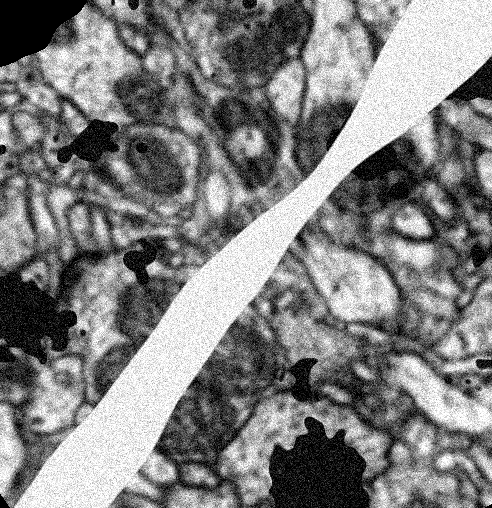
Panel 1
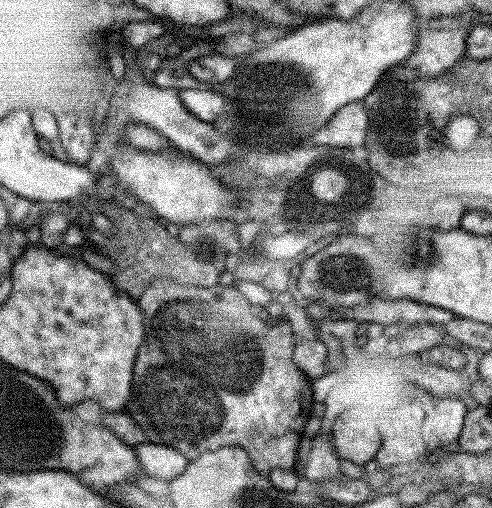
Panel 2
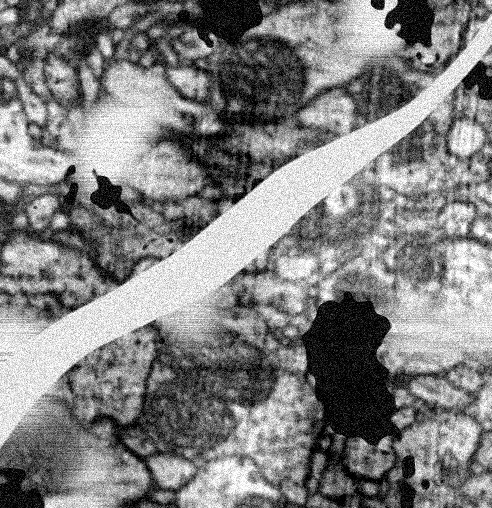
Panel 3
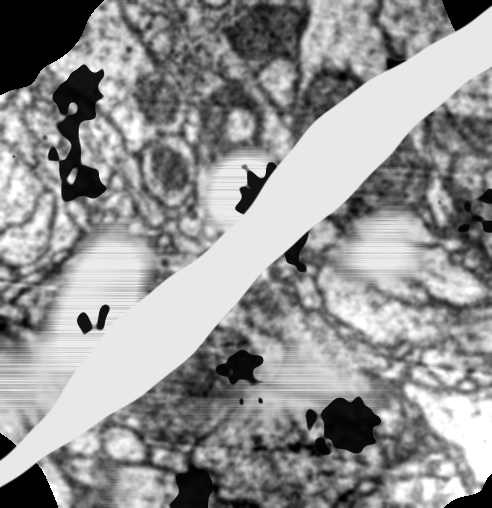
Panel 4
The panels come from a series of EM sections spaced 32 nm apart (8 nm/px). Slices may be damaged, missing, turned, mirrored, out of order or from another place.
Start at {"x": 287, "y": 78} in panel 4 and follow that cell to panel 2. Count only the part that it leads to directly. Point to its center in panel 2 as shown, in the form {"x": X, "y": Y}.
{"x": 347, "y": 129}

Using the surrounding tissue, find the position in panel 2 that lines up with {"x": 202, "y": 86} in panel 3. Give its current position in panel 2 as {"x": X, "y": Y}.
{"x": 220, "y": 109}

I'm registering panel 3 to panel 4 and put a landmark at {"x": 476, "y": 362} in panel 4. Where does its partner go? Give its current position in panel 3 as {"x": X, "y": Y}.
{"x": 48, "y": 108}

